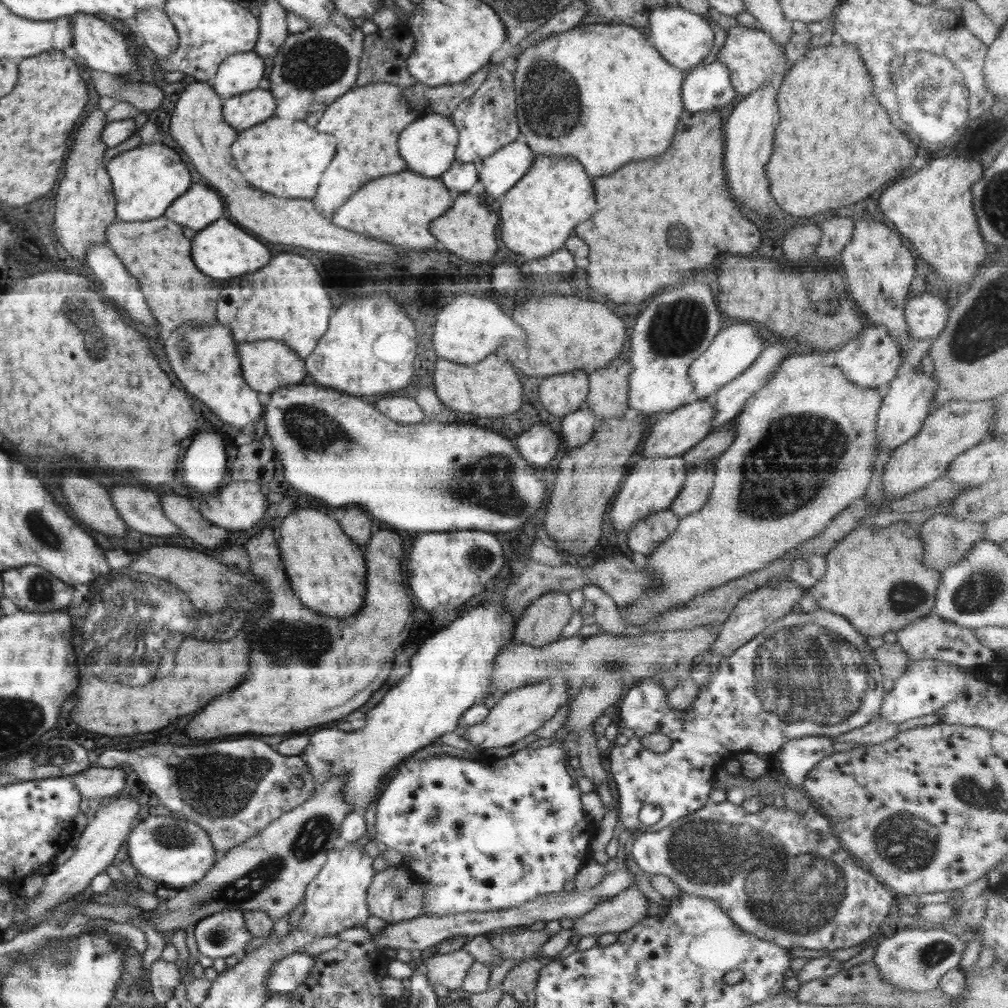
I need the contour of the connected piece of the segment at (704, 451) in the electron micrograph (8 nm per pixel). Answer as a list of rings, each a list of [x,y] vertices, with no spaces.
[[[734,421],[708,433],[698,444],[682,455],[686,471],[691,470],[698,462],[716,460],[732,444],[735,436]]]

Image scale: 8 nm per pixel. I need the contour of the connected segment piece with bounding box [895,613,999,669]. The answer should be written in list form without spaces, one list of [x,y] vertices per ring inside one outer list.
[[[930,613],[920,620],[916,620],[916,622],[910,622],[895,633],[897,642],[901,644],[902,650],[908,654],[910,663],[932,659],[973,669],[999,657],[976,638],[974,629],[964,628],[964,626],[958,626],[958,624],[948,622],[948,620],[942,620],[936,614]]]

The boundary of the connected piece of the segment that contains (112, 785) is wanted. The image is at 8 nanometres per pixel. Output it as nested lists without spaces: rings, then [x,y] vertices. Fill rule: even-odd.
[[[91,767],[86,771],[76,773],[73,784],[85,799],[110,798],[118,792],[124,792],[124,774],[118,768]]]

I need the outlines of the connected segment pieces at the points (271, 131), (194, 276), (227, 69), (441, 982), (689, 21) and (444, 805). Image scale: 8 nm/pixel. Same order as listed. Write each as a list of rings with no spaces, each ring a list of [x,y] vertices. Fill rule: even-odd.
[[[276,116],[256,124],[252,128],[240,131],[232,143],[232,156],[236,168],[244,178],[262,188],[264,192],[282,196],[282,198],[312,198],[320,184],[320,178],[334,158],[336,140],[334,136],[320,134],[306,122],[294,122],[290,128]]]
[[[164,215],[146,221],[116,221],[108,228],[106,242],[127,272],[140,282],[162,330],[171,334],[184,324],[216,324],[221,284],[198,272],[190,258],[190,240],[182,236],[182,228],[174,221]]]
[[[253,50],[228,56],[220,64],[217,74],[207,82],[224,102],[233,96],[258,88],[262,76],[269,71],[263,57]]]
[[[463,948],[451,953],[434,954],[424,960],[428,968],[426,978],[434,988],[446,986],[449,990],[456,990],[463,983],[474,961],[474,957]]]
[[[682,7],[656,8],[648,18],[650,26],[650,42],[658,52],[675,68],[692,69],[696,64],[704,62],[704,58],[712,52],[714,31],[703,15],[686,10]]]
[[[562,738],[554,740],[549,746],[544,746],[544,748],[536,748],[536,750],[524,748],[520,751],[516,751],[513,755],[502,756],[502,758],[488,758],[482,756],[475,760],[466,760],[464,758],[457,758],[453,756],[446,755],[435,755],[429,757],[427,760],[413,760],[410,759],[406,761],[406,764],[400,766],[396,771],[396,776],[388,784],[386,791],[382,793],[380,799],[378,800],[377,805],[377,822],[374,824],[376,829],[376,840],[386,844],[388,849],[398,850],[401,852],[402,864],[407,868],[407,870],[414,876],[417,884],[423,889],[423,905],[424,905],[424,915],[426,916],[448,916],[448,915],[457,915],[465,912],[492,912],[498,910],[504,910],[516,906],[525,904],[526,902],[535,900],[540,896],[546,896],[563,891],[564,884],[567,880],[572,880],[575,878],[575,874],[578,872],[579,868],[582,867],[587,859],[590,857],[589,846],[592,836],[594,835],[596,826],[591,822],[585,820],[584,815],[582,814],[582,804],[581,804],[581,792],[579,786],[575,780],[568,774],[566,769],[565,758],[568,756],[565,748],[570,747],[571,744],[567,744],[566,741],[563,741]]]

